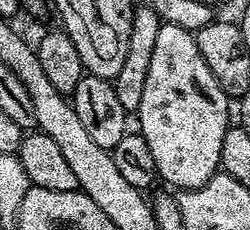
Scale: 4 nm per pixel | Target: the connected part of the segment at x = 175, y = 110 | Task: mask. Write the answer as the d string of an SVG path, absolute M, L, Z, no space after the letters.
M161 23L154 54L150 54L150 70L146 74L146 90L142 90L138 119L139 134L146 138L146 146L150 146L156 175L161 181L173 184L176 190L200 188L221 171L222 138L226 138L230 127L230 97L218 86L214 74L210 74L210 66L206 66L206 58L198 50L195 35L182 30L182 26Z

